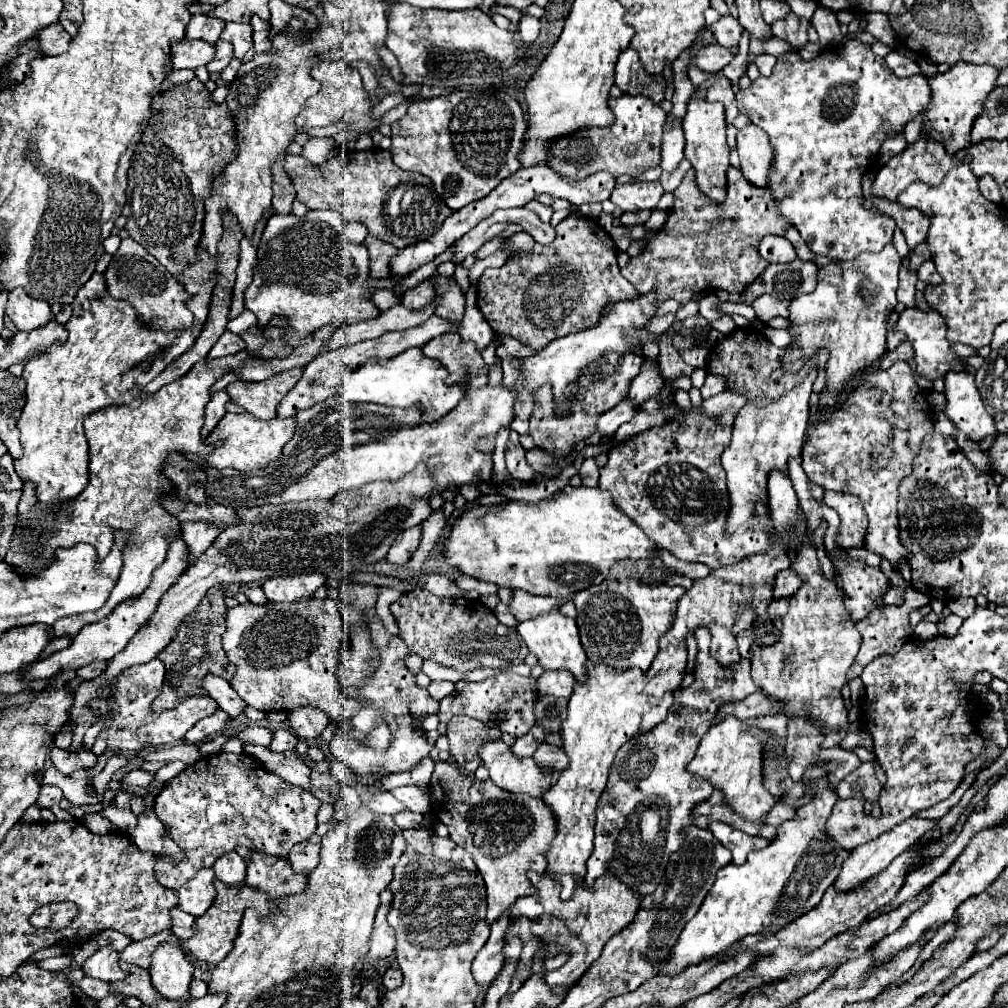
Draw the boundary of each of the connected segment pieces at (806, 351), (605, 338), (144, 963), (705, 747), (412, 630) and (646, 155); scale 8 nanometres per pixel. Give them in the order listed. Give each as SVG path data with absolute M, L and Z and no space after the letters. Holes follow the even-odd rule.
M886 245L880 253L862 253L858 259L820 267L816 291L790 303L788 331L796 335L796 339L782 355L786 371L802 369L818 349L828 349L830 353L826 363L826 387L820 393L817 411L826 412L839 404L840 395L850 389L856 375L886 353L886 325L896 307L900 263L902 259L894 245Z
M654 293L638 297L638 299L630 301L630 303L610 305L608 313L602 317L602 323L598 323L598 327L594 327L590 331L580 331L580 333L574 333L574 335L566 335L562 339L556 339L546 349L538 351L534 357L528 357L528 359L516 363L522 369L522 375L528 381L528 391L532 393L534 389L538 389L540 385L550 381L552 387L554 387L556 403L558 403L556 415L562 417L562 413L566 411L566 385L578 377L578 369L586 367L592 361L600 361L604 351L632 353L634 345L640 345L640 339L658 341L656 335L650 335L644 329L646 319L650 319L654 313L656 313L656 297L654 297ZM626 337L628 337L628 343L626 343Z
M168 929L168 931L164 931L164 933L158 933L141 941L132 941L132 943L121 952L120 959L149 970L154 948L158 946L159 943L166 941L170 935L172 935L172 929Z
M776 713L776 715L758 715L752 719L738 719L734 715L726 715L720 723L712 725L706 735L702 737L696 757L690 761L688 771L706 777L712 781L714 789L720 789L726 793L726 805L732 807L738 815L742 815L744 819L762 819L774 805L776 799L764 789L762 781L762 761L764 761L764 747L762 741L754 735L750 735L748 731L752 727L762 727L766 731L774 731L778 733L782 739L786 739L786 723L788 717L784 713Z
M412 589L404 593L396 603L392 603L392 613L400 627L400 639L410 647L412 653L420 655L422 659L436 661L444 667L452 667L456 671L474 671L478 667L494 667L494 669L506 669L508 665L518 665L528 655L526 643L522 643L522 637L516 633L514 627L506 627L496 619L496 615L484 607L480 601L470 599L440 599L432 595L428 589Z
M622 95L616 99L610 97L608 105L616 115L614 127L582 131L582 135L574 135L574 139L562 139L562 143L554 143L554 163L548 165L556 169L562 177L584 179L598 171L606 171L614 177L626 173L636 177L646 169L660 165L660 141L666 123L666 113L662 111L662 107L640 95Z

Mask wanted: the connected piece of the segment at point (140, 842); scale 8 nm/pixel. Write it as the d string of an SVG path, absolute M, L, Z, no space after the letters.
M144 807L144 811L138 815L138 825L132 831L132 841L140 851L152 851L156 857L174 855L174 859L178 859L178 855L182 855L178 845L170 839L166 825L156 817L154 807Z

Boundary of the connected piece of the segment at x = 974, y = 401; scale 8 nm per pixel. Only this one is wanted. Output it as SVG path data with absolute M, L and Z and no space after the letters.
M948 373L946 375L946 409L944 415L972 441L982 441L986 435L996 433L994 419L986 413L974 375Z

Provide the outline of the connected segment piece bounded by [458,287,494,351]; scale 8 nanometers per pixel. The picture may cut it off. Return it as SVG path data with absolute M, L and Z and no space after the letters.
M470 287L466 293L466 313L460 323L458 333L462 339L474 341L480 351L484 351L484 347L494 337L494 331L490 331L490 325L486 323L486 319L482 319L482 313L476 307L476 289L474 287Z

